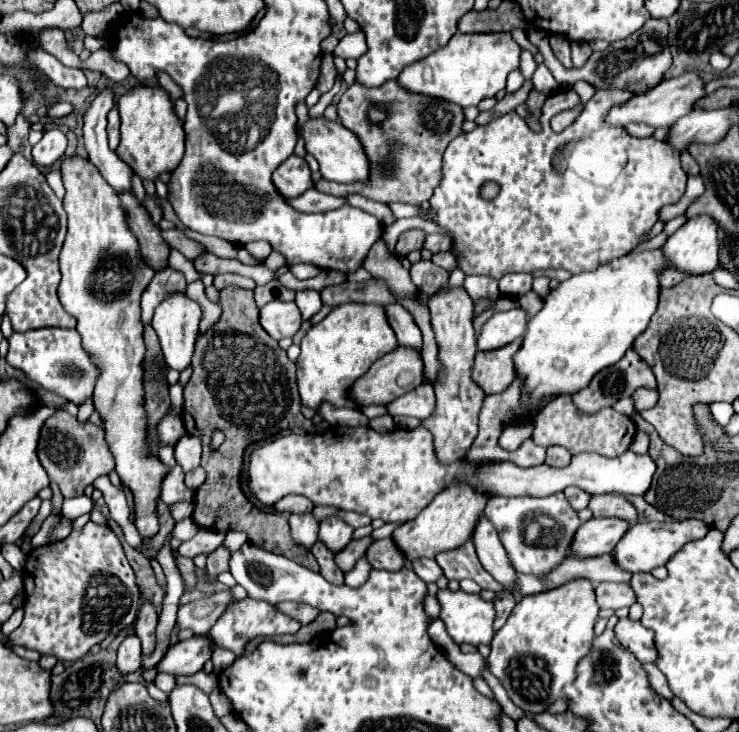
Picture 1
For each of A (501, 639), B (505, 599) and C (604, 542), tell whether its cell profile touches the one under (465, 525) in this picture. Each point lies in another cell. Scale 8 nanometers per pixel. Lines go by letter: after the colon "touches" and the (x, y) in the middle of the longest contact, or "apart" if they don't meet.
A: apart
B: apart
C: apart

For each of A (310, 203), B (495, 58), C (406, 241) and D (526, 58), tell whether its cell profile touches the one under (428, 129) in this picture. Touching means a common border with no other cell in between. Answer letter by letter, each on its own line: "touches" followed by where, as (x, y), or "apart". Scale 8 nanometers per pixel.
A: touches (327, 193)
B: touches (427, 95)
C: apart
D: apart

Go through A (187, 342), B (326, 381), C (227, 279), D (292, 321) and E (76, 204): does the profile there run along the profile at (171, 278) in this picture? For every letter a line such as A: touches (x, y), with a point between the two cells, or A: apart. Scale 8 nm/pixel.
A: touches (162, 299)
B: apart
C: apart
D: apart
E: touches (140, 299)

